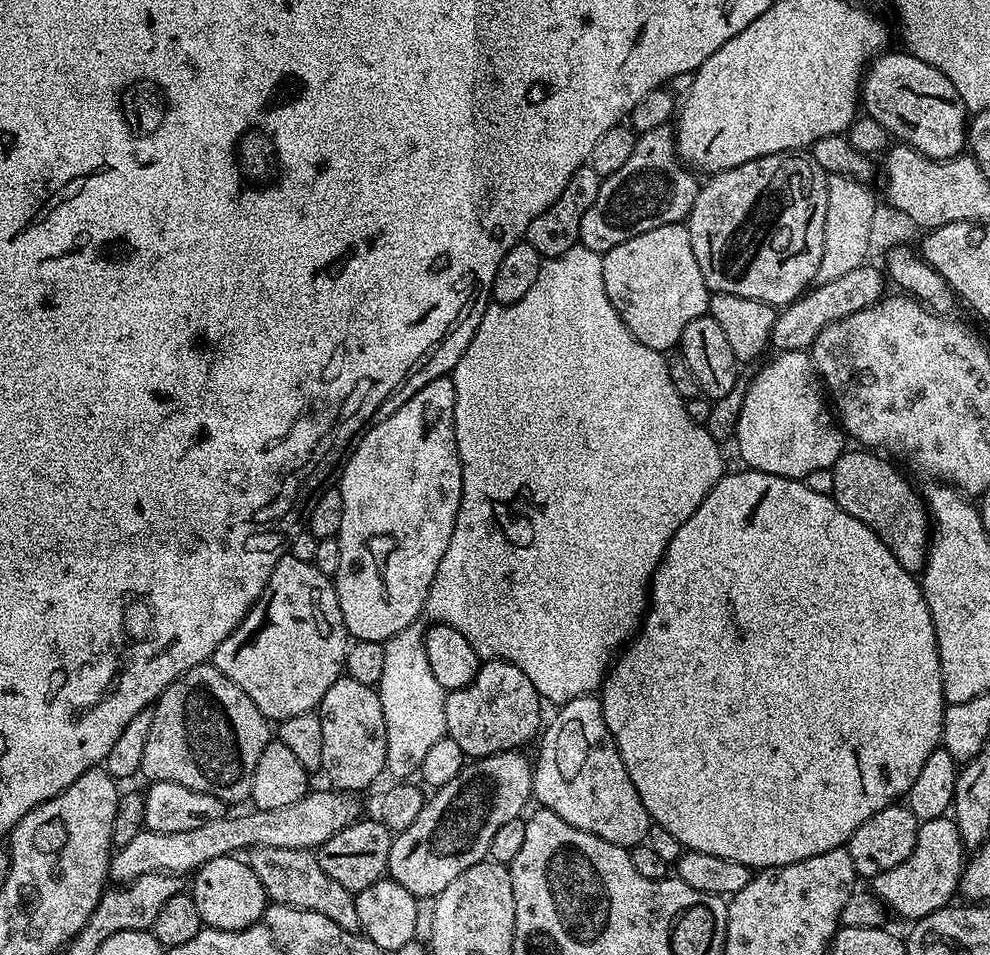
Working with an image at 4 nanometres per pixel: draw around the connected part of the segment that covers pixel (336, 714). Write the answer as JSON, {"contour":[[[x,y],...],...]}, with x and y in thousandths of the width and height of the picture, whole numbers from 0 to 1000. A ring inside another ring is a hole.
{"contour":[[[349,706],[329,723],[321,742],[325,756],[325,808],[331,812],[336,826],[346,827],[353,831],[363,830],[363,825],[372,825],[384,808],[389,807],[388,799],[392,793],[392,778],[390,777],[390,752],[386,748],[384,726],[377,718],[366,718],[366,714],[358,714]]]}

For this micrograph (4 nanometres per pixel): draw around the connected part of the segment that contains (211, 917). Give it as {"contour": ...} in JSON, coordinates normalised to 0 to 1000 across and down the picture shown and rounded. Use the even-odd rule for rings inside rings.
{"contour":[[[237,895],[208,903],[198,910],[193,921],[192,937],[196,940],[196,949],[200,949],[203,969],[212,972],[242,976],[248,970],[261,965],[273,946],[265,924],[261,924],[261,915],[257,915],[251,904]]]}

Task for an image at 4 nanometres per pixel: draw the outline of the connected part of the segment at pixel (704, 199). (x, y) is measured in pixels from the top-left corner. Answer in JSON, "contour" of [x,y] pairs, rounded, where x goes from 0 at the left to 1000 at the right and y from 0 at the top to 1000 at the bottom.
{"contour":[[[812,161],[768,163],[765,168],[759,168],[749,174],[741,174],[732,180],[716,183],[712,188],[715,190],[707,193],[707,201],[701,207],[701,216],[697,220],[693,234],[697,245],[697,258],[701,258],[701,270],[705,270],[705,283],[709,283],[709,291],[714,295],[716,303],[719,306],[732,306],[745,308],[749,312],[762,312],[766,316],[774,316],[781,320],[795,320],[817,305],[818,298],[824,293],[826,287],[826,274],[830,274],[830,258],[834,241],[836,184],[828,177],[824,169]]]}

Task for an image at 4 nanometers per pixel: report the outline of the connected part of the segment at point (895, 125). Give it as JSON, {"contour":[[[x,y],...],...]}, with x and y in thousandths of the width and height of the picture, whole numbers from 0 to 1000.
{"contour":[[[893,52],[878,66],[871,85],[871,113],[878,121],[882,121],[897,138],[898,143],[908,150],[915,151],[925,159],[930,159],[938,168],[961,168],[975,158],[978,141],[980,118],[975,113],[968,94],[952,77],[949,71],[931,65],[931,61],[916,53],[897,54]]]}

